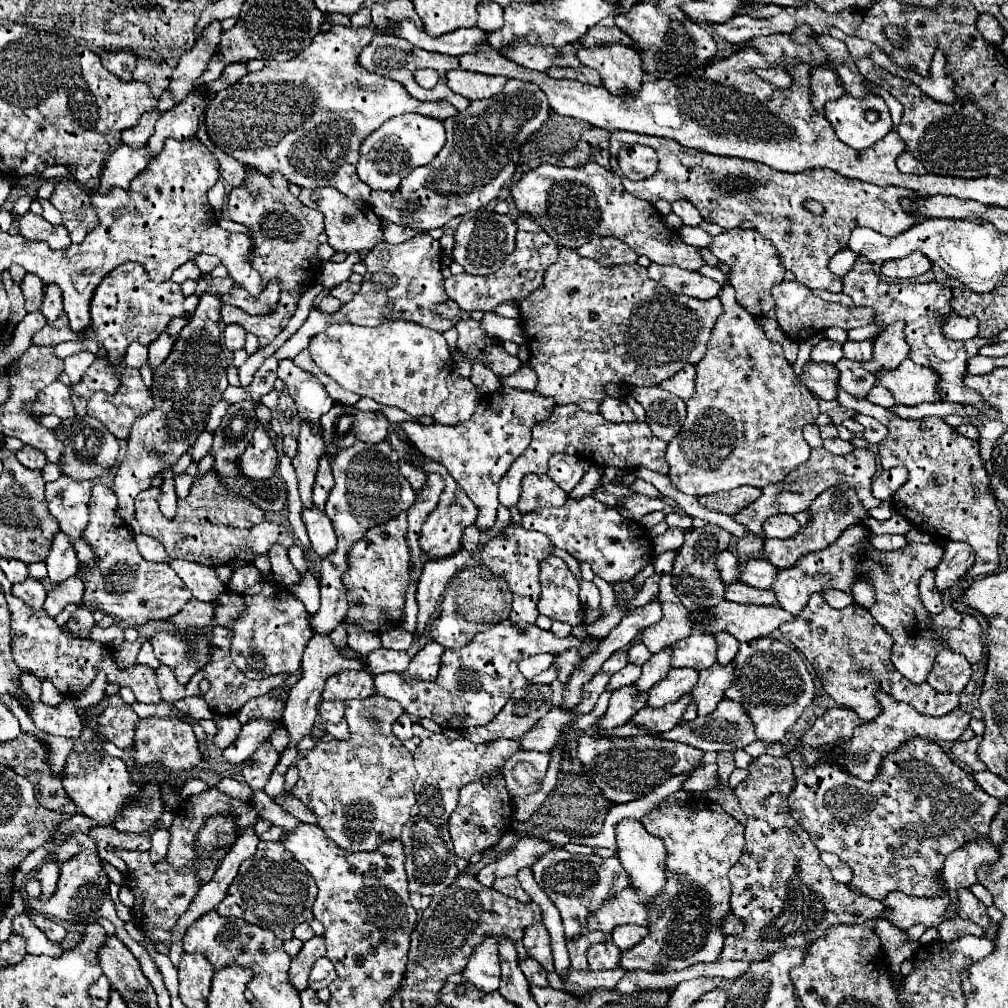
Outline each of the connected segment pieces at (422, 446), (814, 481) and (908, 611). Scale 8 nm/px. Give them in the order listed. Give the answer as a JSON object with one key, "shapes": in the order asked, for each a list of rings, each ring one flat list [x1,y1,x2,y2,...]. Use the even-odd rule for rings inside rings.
{"shapes":[[[502,385,498,391,484,395,472,419,464,421,462,425,450,427,432,423,426,427,410,421,400,425,416,449,428,459,442,463,456,479,456,483,466,491,466,495,474,501,474,505,478,505,480,513,474,525,480,531,486,531,496,521,496,493,500,477,504,477,512,461,516,461,516,457,528,449,532,427,540,421,546,421,554,407,556,405,552,397,542,397,538,391,520,391]],[[818,447,818,449,812,449,810,459,804,465,798,465,798,469,792,471,780,485,766,485,762,489,762,495,752,505,744,507,734,519,765,539,762,526,768,517,780,515,780,513,796,515,800,511,806,511,820,493,840,483,846,483,850,489,856,489,856,495,860,497,860,505,864,505,864,509,870,511,882,505,881,501,872,497,872,491,870,491,874,475,876,475,876,455,870,449,854,449,852,453,838,457,838,455,828,453,824,447]],[[864,523,850,525,838,537,838,541,832,543,830,547,816,551,816,553,808,553,808,555,800,557,800,561,794,567,782,569,774,583,774,593,776,593,782,609,790,611,792,615,798,615,804,609,804,605,808,603,808,597,816,591,832,587,832,589,840,589,844,593,852,593,852,587,858,581,870,581,876,591,876,603,870,607,869,611,872,613,872,617,880,625,884,625,884,629,892,635,892,639,894,639,892,663,908,681,912,681,916,685,924,683,928,673,932,671,932,661,936,659,936,653,944,647,952,649,952,653,964,655,970,665,980,663,984,657,980,621,972,615,972,617,964,617,960,627,954,627,954,629,938,627,932,623,932,617,924,609,924,605,920,601,920,593,918,593,918,581,926,569,936,569,936,587,940,591,958,583,974,563,974,553,970,549,970,545,948,541,946,553,936,543,928,543,928,545,912,543,900,551,878,551,872,547,870,537,872,537,872,533]]]}

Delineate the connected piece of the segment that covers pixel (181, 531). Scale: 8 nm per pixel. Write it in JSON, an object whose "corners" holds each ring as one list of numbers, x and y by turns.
{"corners":[[210,469,204,473,192,487,190,493,180,499,178,497,178,511,176,517,168,519,160,511,160,499,162,489,150,487,144,493,136,497,136,519,142,527,142,533,158,539,162,545,166,545,166,553,174,559,188,559,202,565,226,565,232,563,240,555,240,547,246,535,246,529,252,525,264,521,264,511,260,507,252,505,246,497,236,495,228,485,224,485,222,477]]}

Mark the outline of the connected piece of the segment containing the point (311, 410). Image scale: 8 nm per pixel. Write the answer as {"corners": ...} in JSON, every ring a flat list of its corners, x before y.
{"corners":[[290,359,280,361,278,377,288,387,288,393,298,407,298,415,302,419,308,419,320,433,320,417,330,411,332,405,332,399,328,397,324,385,310,373,304,373,304,369,296,369]]}

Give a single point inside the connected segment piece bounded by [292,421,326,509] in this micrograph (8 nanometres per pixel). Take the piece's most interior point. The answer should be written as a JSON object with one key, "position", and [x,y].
{"position":[311,448]}

